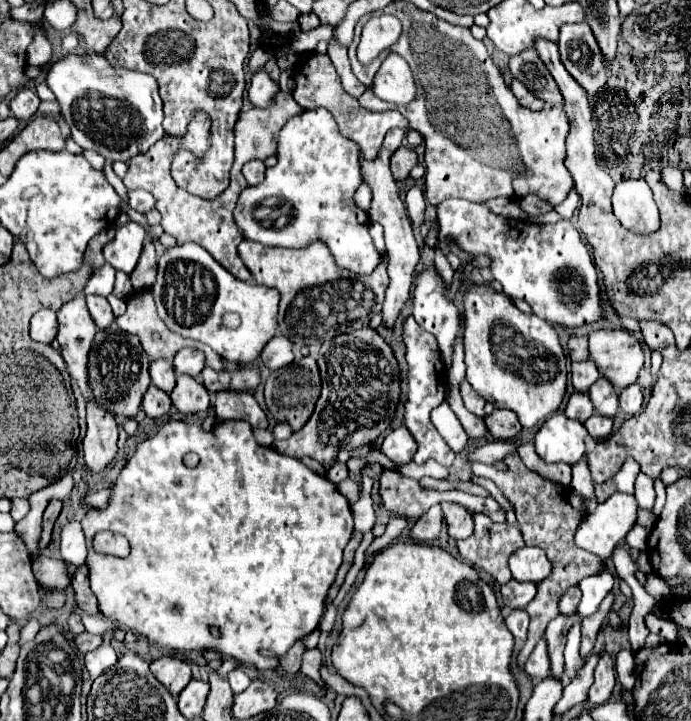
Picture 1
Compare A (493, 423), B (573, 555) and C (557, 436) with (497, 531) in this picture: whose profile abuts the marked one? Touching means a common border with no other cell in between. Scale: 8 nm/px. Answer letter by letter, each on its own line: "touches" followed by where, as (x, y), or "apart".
A: apart
B: touches (507, 500)
C: apart

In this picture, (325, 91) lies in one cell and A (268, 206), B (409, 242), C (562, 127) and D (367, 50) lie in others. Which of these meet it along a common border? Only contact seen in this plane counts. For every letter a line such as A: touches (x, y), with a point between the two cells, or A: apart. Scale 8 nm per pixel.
A: touches (337, 126)
B: touches (382, 143)
C: touches (383, 110)
D: apart

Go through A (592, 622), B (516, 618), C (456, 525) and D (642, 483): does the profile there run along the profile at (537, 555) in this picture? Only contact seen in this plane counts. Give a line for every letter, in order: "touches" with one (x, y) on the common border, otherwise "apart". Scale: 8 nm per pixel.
A: apart
B: apart
C: apart
D: apart

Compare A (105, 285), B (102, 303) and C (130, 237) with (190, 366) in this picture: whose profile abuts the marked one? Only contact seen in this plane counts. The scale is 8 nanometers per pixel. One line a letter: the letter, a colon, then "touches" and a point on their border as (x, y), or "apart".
A: apart
B: apart
C: apart

